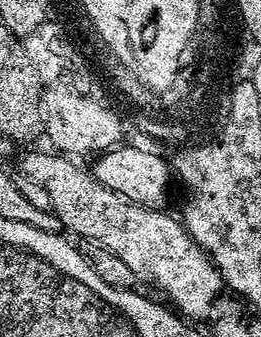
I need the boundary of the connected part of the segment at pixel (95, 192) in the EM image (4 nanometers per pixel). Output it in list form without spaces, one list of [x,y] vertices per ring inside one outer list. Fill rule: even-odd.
[[[58,152],[48,153],[25,155],[22,173],[37,184],[41,184],[41,188],[45,190],[46,205],[52,214],[59,218],[62,229],[67,232],[72,230],[73,233],[80,234],[78,236],[80,239],[98,243],[120,257],[136,279],[144,278],[145,281],[152,282],[184,319],[195,320],[191,318],[205,317],[219,294],[219,286],[224,285],[224,280],[210,256],[198,246],[183,227],[182,221],[176,215],[174,218],[173,215],[167,214],[166,209],[151,209],[130,202],[117,192],[111,191],[105,184],[99,183],[91,172],[86,169],[83,171],[78,166],[80,164],[78,161]]]

